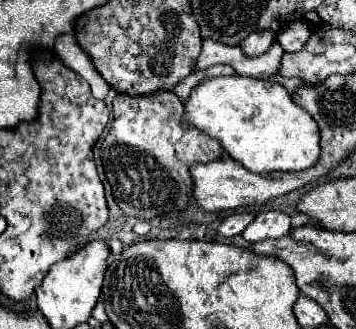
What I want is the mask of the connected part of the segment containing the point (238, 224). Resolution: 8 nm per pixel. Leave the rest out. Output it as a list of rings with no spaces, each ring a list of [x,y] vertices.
[[[233,213],[229,215],[221,225],[219,225],[219,235],[223,237],[233,237],[243,233],[243,229],[249,225],[249,221],[253,221],[255,215],[253,213]]]

